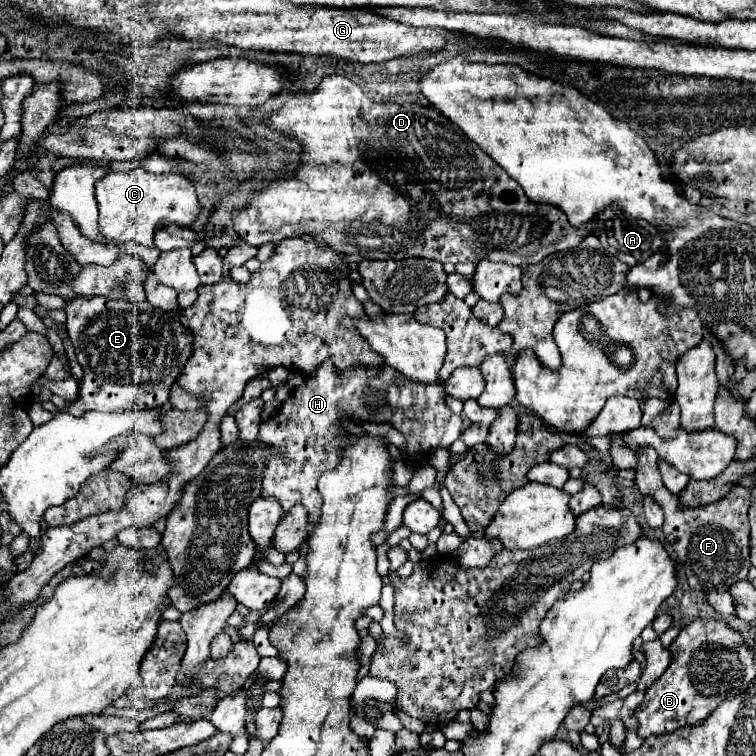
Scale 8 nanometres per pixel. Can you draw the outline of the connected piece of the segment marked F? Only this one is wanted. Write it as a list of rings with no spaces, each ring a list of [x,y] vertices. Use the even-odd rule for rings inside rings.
[[[642,448],[638,454],[636,484],[642,496],[650,496],[660,502],[664,512],[662,532],[666,542],[676,554],[676,560],[682,564],[690,588],[700,592],[726,592],[732,584],[746,578],[750,568],[748,548],[750,548],[750,524],[748,524],[748,506],[750,490],[736,486],[728,492],[728,498],[716,500],[716,504],[704,504],[700,508],[680,506],[680,496],[668,492],[662,484],[658,472],[658,456],[654,448]]]

